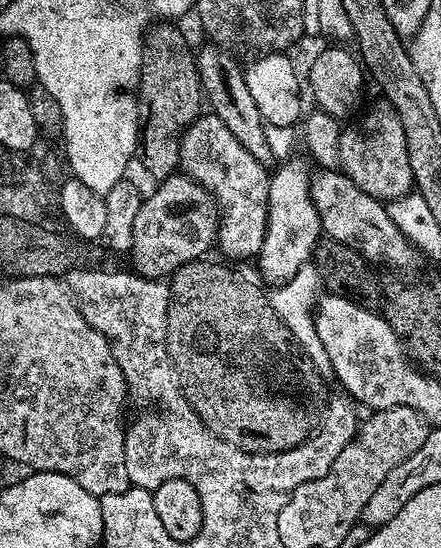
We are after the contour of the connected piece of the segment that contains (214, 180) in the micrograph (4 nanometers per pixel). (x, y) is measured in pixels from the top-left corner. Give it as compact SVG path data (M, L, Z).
M212 114L197 116L192 126L188 126L180 142L178 163L185 175L200 182L200 186L214 195L220 213L217 251L222 251L227 256L227 261L257 257L264 246L264 234L268 226L268 186L271 173L267 165L252 158L252 154L240 144L232 130L228 130L228 126L224 126L224 122Z

